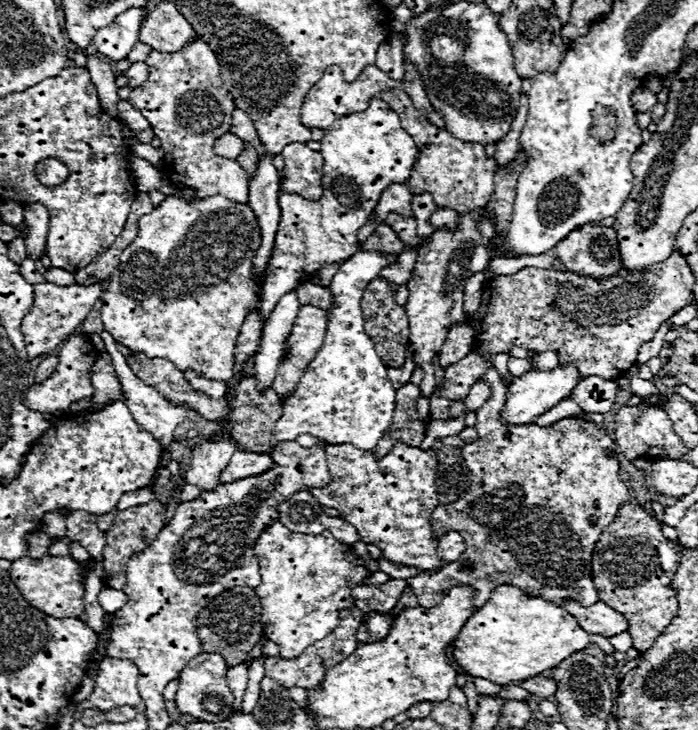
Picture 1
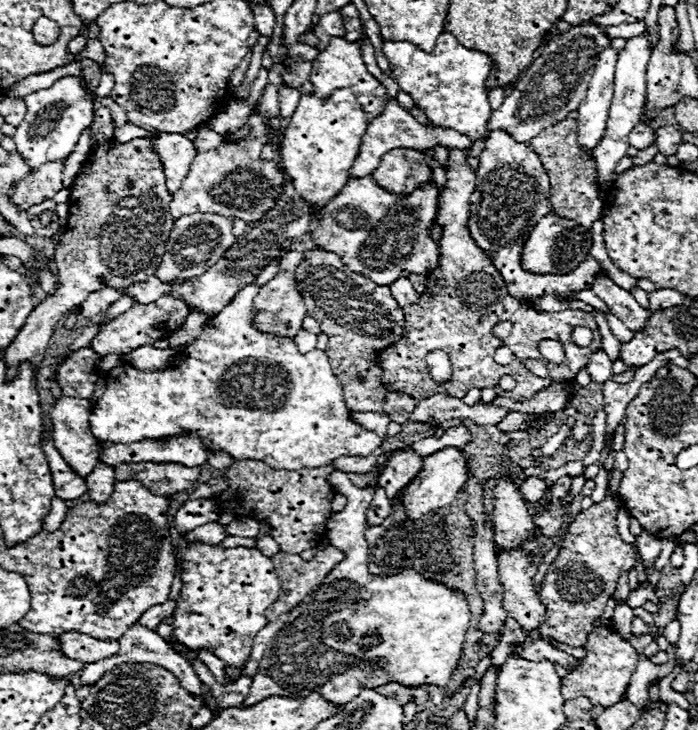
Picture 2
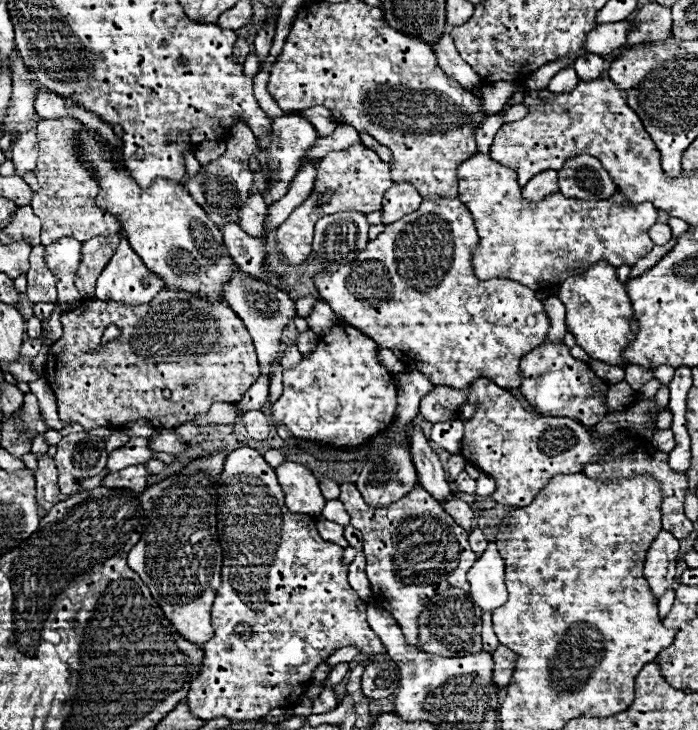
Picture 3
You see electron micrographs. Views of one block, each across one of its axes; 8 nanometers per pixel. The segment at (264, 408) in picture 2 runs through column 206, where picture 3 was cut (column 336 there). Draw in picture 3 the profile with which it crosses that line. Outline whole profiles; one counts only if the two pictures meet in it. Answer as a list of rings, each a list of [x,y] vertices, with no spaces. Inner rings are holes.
[[[340,320],[330,332],[322,334],[322,342],[310,354],[302,354],[298,366],[284,370],[284,392],[272,404],[270,422],[274,426],[284,424],[288,432],[298,440],[312,440],[322,446],[332,448],[358,448],[362,442],[368,442],[372,436],[380,434],[392,424],[394,410],[396,410],[396,384],[392,374],[380,364],[378,344],[350,326],[348,322]]]

